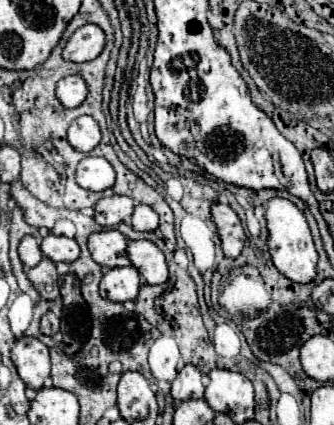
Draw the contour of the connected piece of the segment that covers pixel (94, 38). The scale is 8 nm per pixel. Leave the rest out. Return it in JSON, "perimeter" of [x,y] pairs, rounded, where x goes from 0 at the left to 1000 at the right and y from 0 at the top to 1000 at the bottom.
{"perimeter":[[[246,59],[204,92],[198,111],[186,115],[186,134],[222,148],[251,148],[287,139],[305,125],[305,111],[311,111],[305,68],[293,68],[293,59]]]}

